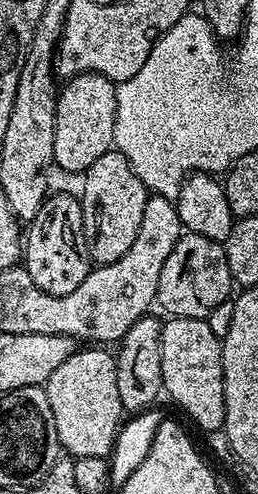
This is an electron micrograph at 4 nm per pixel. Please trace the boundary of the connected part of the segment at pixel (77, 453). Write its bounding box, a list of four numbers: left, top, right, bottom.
[46,349,126,459]

